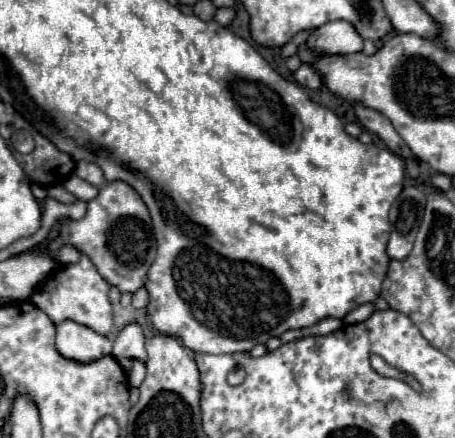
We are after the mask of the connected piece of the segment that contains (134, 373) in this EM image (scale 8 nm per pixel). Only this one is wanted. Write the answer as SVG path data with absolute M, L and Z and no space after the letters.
M135 359L133 367L129 371L129 385L131 387L139 387L141 381L143 381L143 377L145 377L145 363L139 361L139 359Z

